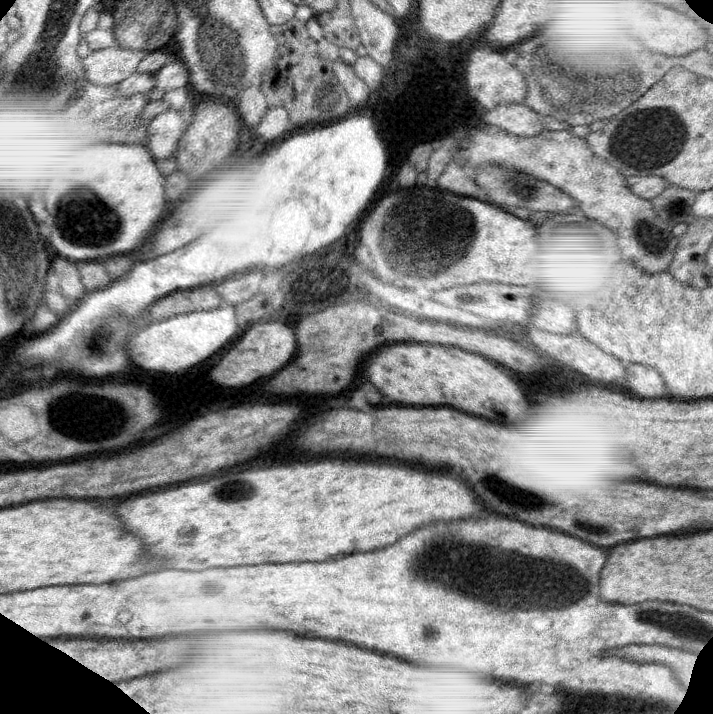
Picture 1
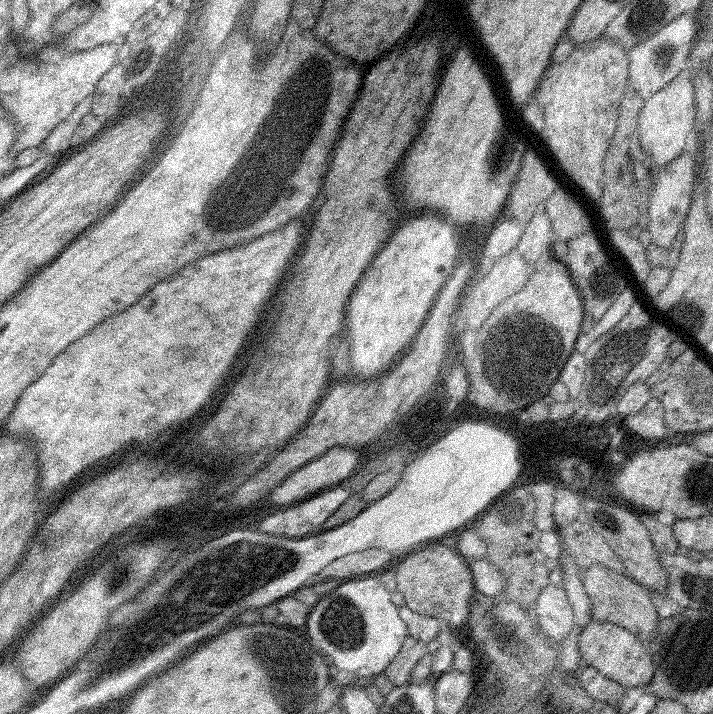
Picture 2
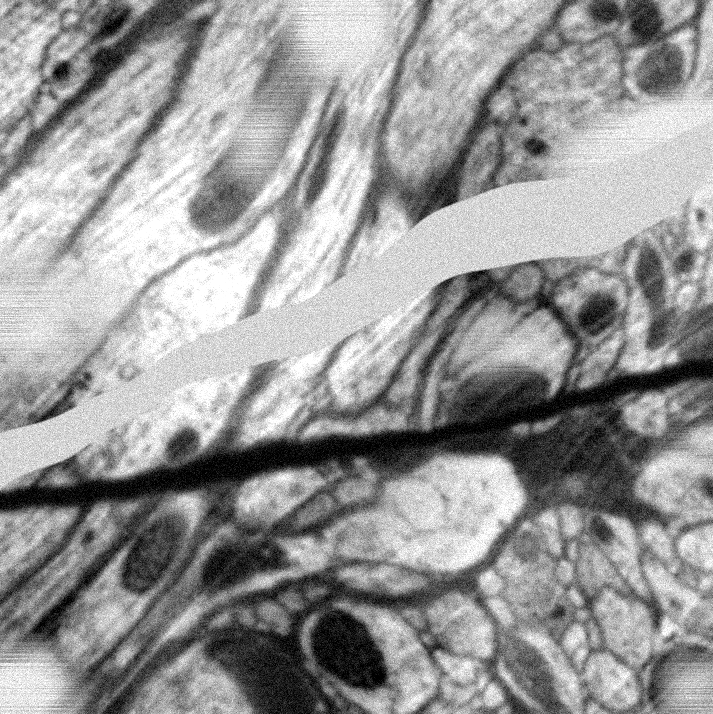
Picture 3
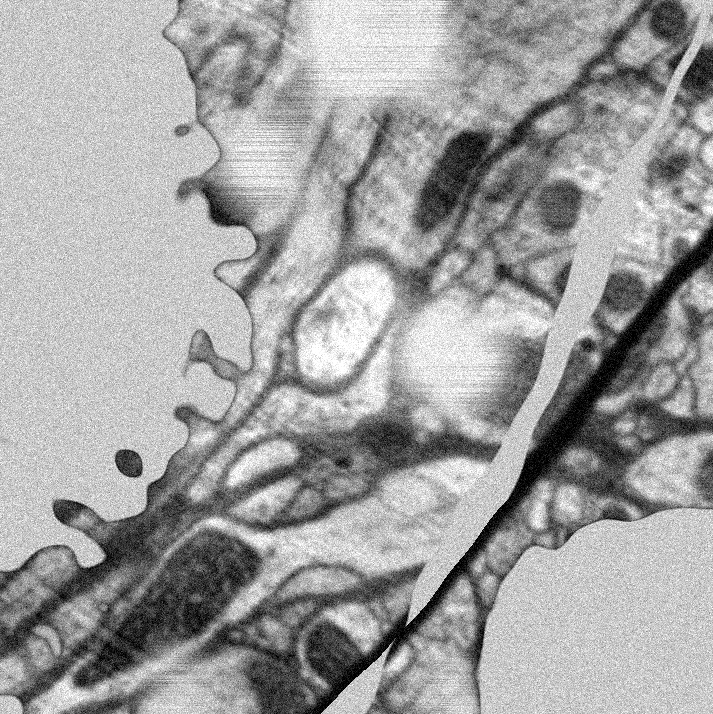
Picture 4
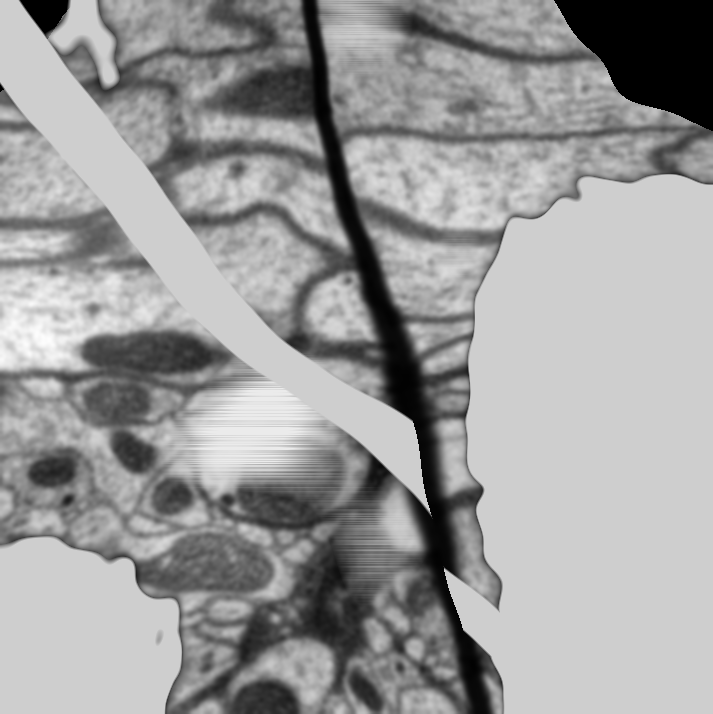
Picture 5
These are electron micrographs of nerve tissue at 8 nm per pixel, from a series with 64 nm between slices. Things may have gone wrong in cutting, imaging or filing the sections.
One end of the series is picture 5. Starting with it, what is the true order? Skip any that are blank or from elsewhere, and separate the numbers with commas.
5, 4, 2, 3, 1

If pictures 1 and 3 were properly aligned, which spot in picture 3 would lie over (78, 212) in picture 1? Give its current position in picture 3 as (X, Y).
(346, 656)

